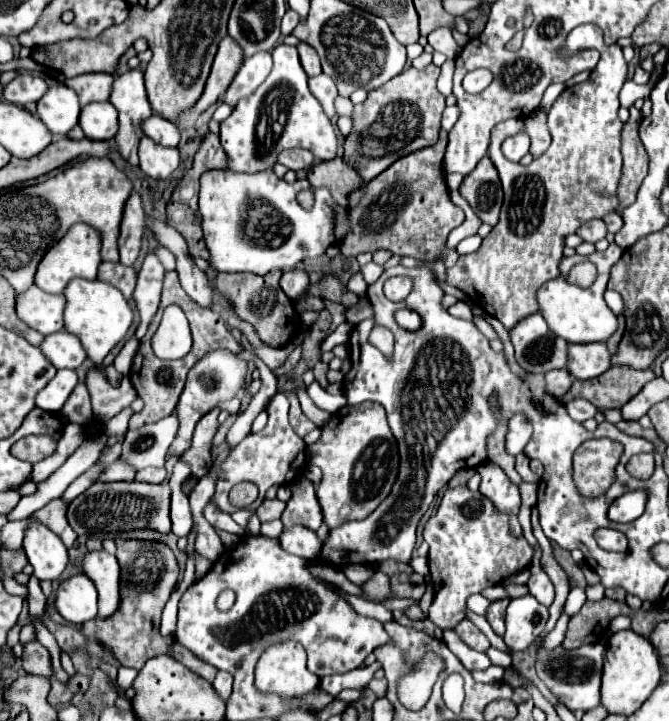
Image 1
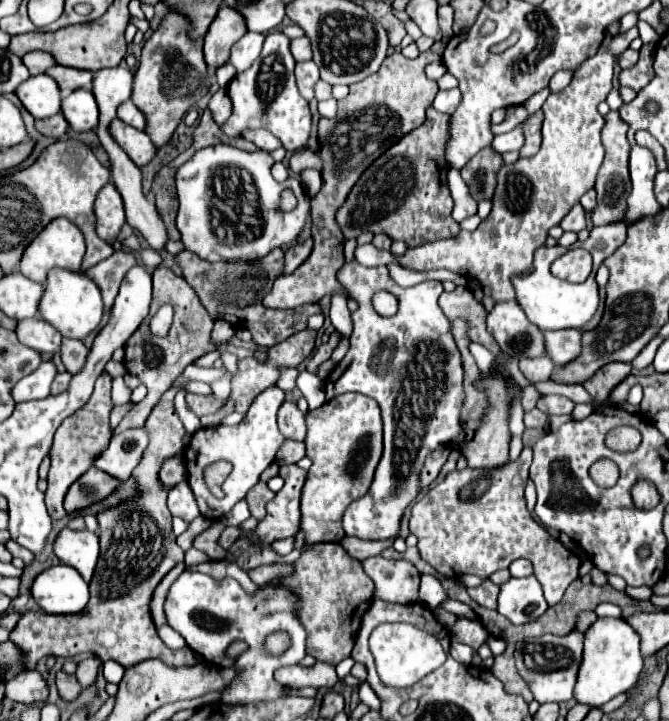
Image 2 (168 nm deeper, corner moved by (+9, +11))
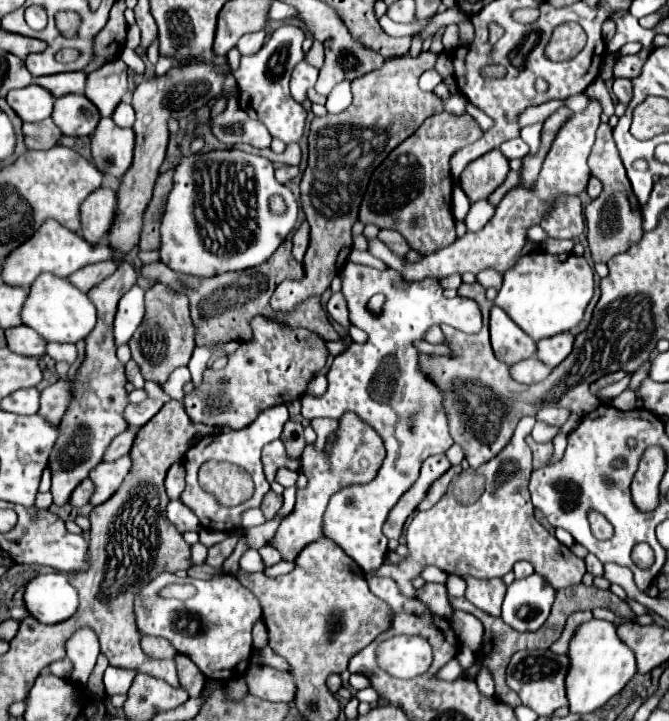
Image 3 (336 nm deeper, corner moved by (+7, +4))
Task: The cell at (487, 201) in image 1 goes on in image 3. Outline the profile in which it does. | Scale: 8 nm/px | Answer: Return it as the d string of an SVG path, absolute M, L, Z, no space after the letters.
M493 149L482 155L480 159L472 161L460 175L460 187L468 195L470 201L488 199L506 179L510 167L508 159L500 153L500 149Z

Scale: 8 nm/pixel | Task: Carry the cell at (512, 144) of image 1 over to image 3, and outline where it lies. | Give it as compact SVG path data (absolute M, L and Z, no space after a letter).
M516 137L516 139L502 143L500 151L504 153L506 159L522 159L528 153L528 145L522 141L522 137Z

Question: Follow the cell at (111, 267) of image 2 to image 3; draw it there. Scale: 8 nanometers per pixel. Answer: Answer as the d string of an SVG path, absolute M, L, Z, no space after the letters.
M120 263L118 269L108 275L102 283L94 285L88 295L98 309L98 323L94 331L86 337L86 359L78 369L76 379L72 381L72 403L62 419L60 435L54 443L50 455L50 471L52 471L52 495L54 505L62 507L68 503L72 491L90 475L90 471L102 463L104 453L110 441L122 433L128 425L122 419L122 411L126 403L126 375L124 365L116 359L114 337L112 337L112 321L116 315L116 305L120 295L124 295L136 283L136 269L130 263Z

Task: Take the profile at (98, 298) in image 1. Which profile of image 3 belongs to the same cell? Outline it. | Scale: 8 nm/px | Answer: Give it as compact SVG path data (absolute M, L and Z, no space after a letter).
M40 275L32 287L30 295L26 299L26 307L22 307L22 321L24 325L38 331L48 341L58 343L76 343L80 339L86 339L86 335L96 325L96 307L88 299L86 293L82 293L78 287L74 287L68 279L56 277L56 275Z

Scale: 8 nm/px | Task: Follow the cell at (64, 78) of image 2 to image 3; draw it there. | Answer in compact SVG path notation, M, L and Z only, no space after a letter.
M70 71L70 73L56 73L56 75L44 75L34 79L40 87L48 89L56 99L68 93L84 93L86 89L86 73L84 71Z

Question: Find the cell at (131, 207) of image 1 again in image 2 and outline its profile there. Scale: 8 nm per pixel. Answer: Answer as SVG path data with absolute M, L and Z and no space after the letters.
M108 182L98 192L94 212L96 212L96 234L106 242L114 242L122 224L126 222L126 216L122 196L118 194L112 182Z

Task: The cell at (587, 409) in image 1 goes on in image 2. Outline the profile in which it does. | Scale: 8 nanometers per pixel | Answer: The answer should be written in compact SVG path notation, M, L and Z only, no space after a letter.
M542 396L538 400L538 408L548 416L552 416L552 414L570 414L572 408L574 408L574 402L564 398L564 396Z

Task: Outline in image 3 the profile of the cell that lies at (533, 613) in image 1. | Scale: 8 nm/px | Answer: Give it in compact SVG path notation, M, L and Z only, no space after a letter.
M532 573L528 579L516 579L508 587L502 603L502 619L516 631L536 631L548 619L552 603L554 603L554 589L540 575Z

